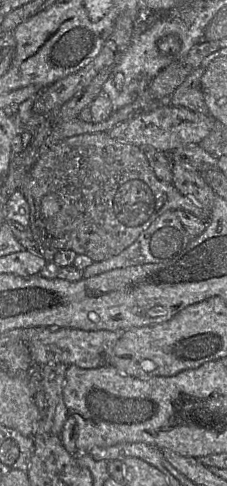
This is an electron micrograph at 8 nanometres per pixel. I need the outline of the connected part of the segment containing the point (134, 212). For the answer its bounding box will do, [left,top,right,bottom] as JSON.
[21,133,210,262]

